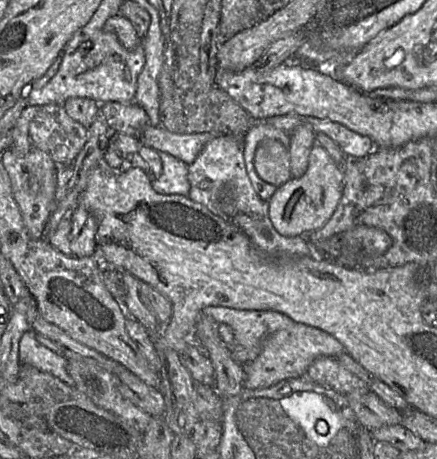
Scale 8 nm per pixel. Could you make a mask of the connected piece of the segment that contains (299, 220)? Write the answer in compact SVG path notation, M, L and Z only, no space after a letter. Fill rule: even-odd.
M314 144L308 166L301 177L292 177L277 187L268 200L269 217L274 228L283 236L306 236L320 229L335 212L343 194L343 172L330 154L318 144Z

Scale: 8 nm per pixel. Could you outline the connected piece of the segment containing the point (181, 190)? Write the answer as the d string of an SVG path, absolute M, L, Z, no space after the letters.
M158 152L161 162L161 174L151 180L152 188L159 194L181 195L188 197L190 183L187 183L188 165L166 153Z

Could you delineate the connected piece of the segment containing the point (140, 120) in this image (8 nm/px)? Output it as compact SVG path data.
M100 103L100 115L114 131L133 137L140 137L144 128L150 124L150 118L138 105Z

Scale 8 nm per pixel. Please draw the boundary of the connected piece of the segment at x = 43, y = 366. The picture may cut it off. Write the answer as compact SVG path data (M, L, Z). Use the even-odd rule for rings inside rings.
M33 330L25 333L19 342L20 365L29 365L73 385L67 371L67 359L39 343Z

